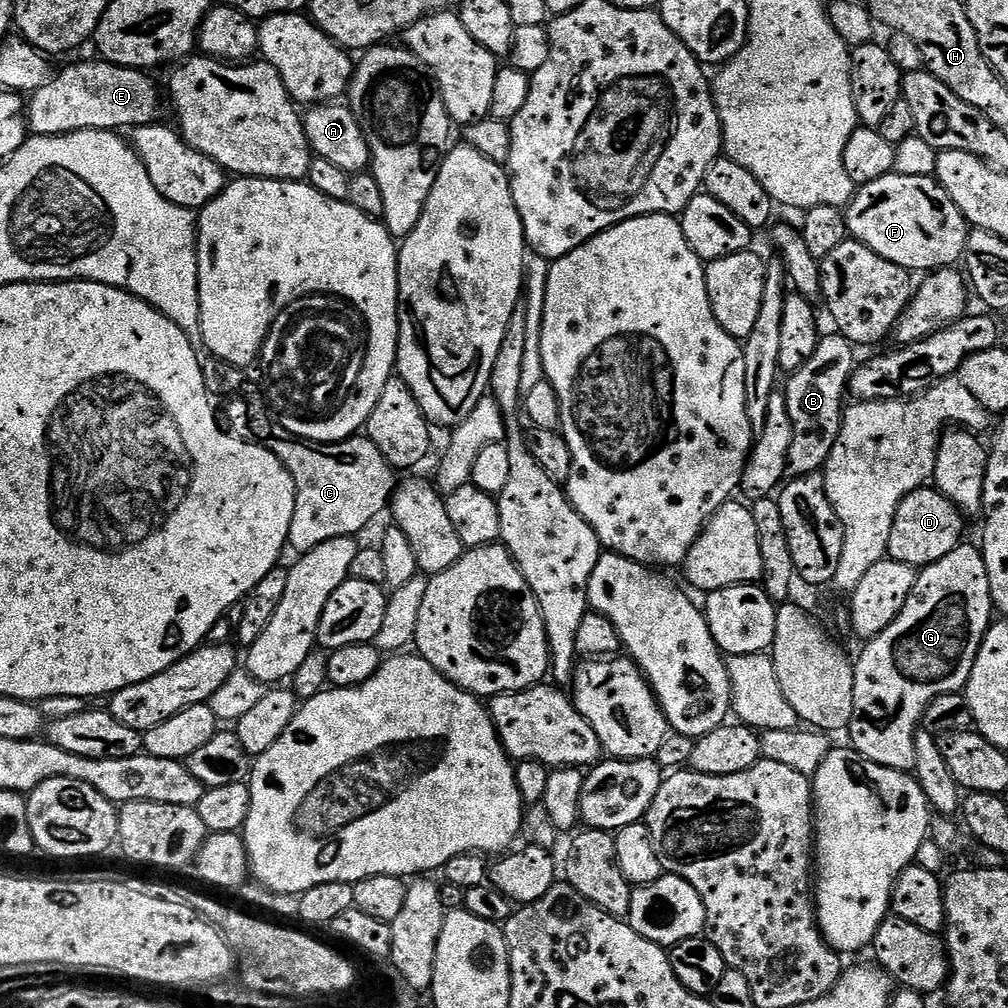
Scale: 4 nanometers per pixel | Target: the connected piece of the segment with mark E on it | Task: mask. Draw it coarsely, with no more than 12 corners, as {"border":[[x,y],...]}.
{"border":[[103,58],[31,93],[35,135],[131,130],[161,119],[147,71]]}

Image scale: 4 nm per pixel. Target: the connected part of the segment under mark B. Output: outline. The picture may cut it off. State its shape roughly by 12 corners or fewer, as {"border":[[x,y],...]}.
{"border":[[839,334],[787,377],[793,477],[838,442],[858,359]]}

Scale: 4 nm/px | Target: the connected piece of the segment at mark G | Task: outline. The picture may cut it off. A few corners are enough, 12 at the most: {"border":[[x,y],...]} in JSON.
{"border":[[984,553],[919,569],[855,657],[851,747],[911,773],[994,620]]}

